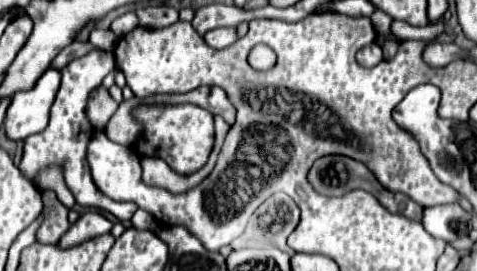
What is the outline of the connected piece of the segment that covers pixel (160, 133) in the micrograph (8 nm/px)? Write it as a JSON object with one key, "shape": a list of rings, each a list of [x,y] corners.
{"shape":[[[194,104],[164,108],[142,106],[136,110],[136,116],[144,124],[144,134],[134,146],[138,154],[164,158],[178,174],[192,174],[206,164],[214,144],[214,124],[212,114],[208,110],[202,110]]]}

